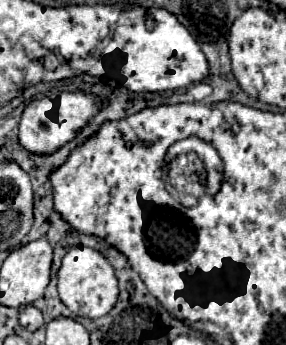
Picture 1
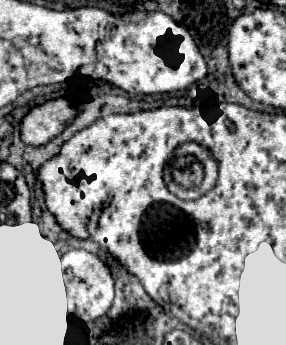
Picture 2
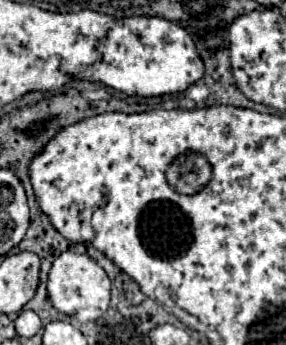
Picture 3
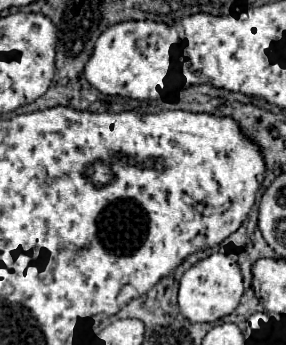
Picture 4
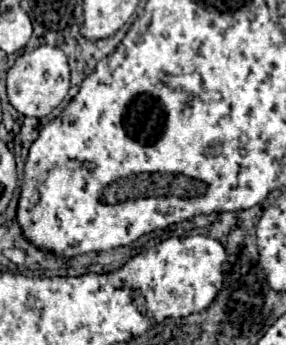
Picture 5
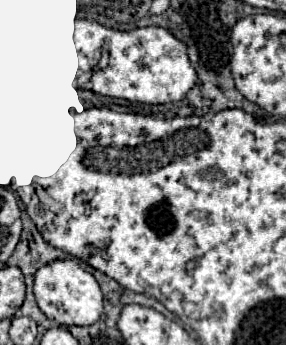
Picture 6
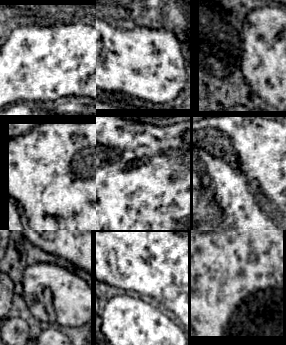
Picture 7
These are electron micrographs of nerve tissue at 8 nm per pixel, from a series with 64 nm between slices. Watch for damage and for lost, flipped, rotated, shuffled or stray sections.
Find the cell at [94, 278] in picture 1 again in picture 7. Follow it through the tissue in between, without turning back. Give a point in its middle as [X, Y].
[55, 295]

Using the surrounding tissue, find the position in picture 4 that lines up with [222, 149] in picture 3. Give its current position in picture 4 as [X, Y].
[63, 149]

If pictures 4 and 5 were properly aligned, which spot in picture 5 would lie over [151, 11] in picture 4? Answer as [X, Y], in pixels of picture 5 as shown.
[181, 329]

